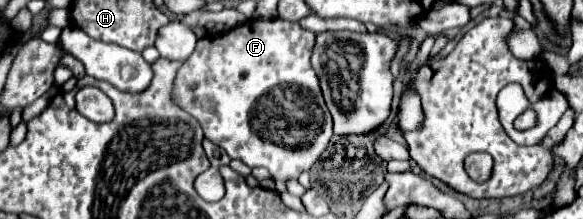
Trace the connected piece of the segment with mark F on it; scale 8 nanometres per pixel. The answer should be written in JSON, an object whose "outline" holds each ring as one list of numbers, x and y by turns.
{"outline":[[281,18,247,20,223,34,199,38,195,52,177,70,173,102,189,112,201,124,205,138,221,146,229,158,237,158,249,168,267,168,277,180,277,192,283,192,285,178,297,178,301,172,307,172,333,136,333,120,323,102,319,78,311,68,313,46,313,32]]}

